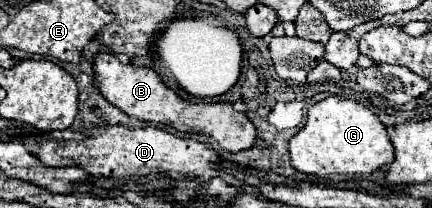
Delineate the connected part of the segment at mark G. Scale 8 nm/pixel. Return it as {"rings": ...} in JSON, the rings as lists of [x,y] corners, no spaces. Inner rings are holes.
{"rings":[[[330,96],[308,110],[306,126],[290,140],[290,156],[294,170],[314,178],[352,178],[388,166],[394,160],[394,146],[388,138],[386,126],[374,112],[354,100]]]}

